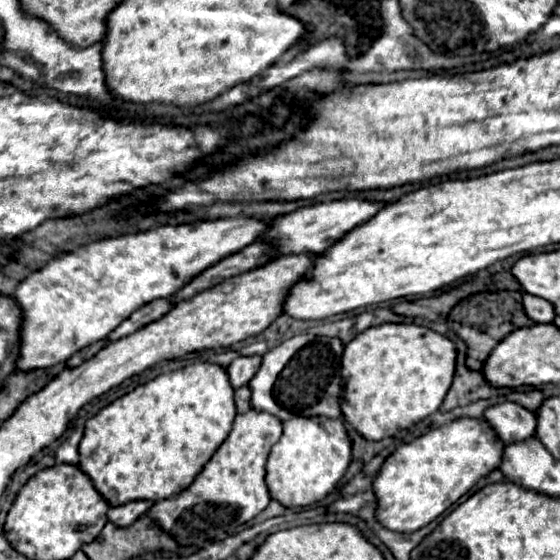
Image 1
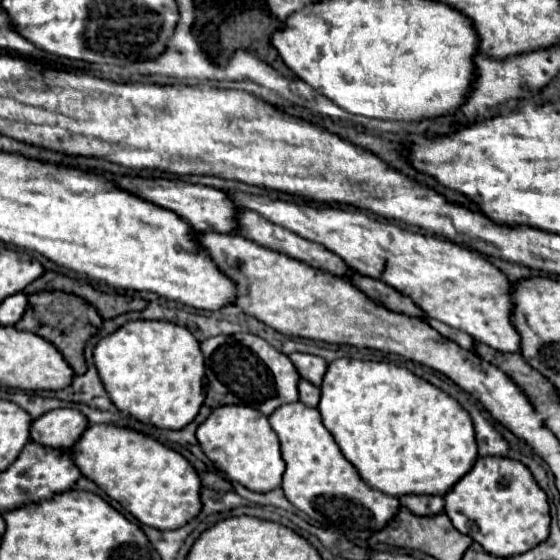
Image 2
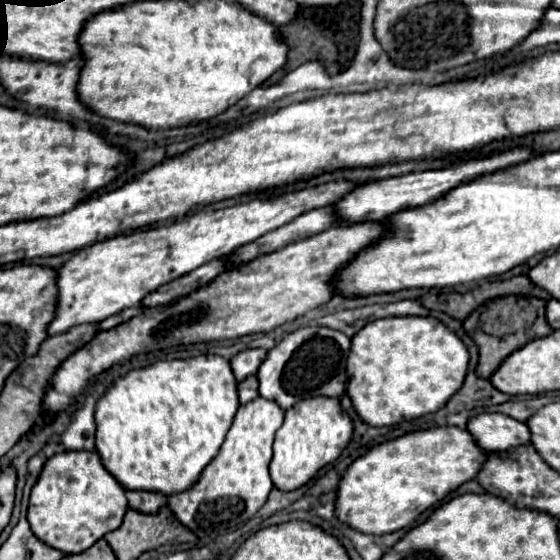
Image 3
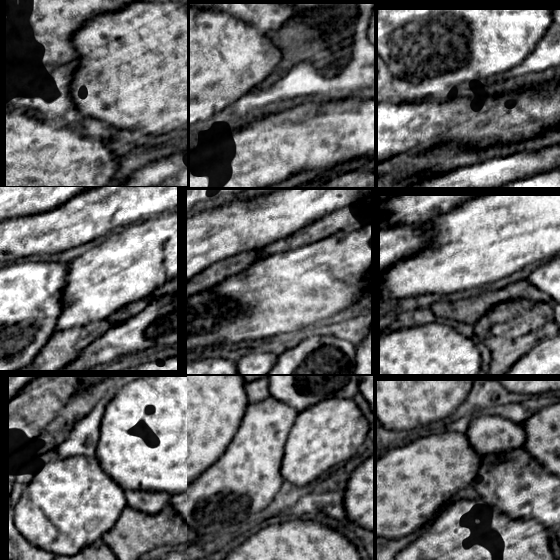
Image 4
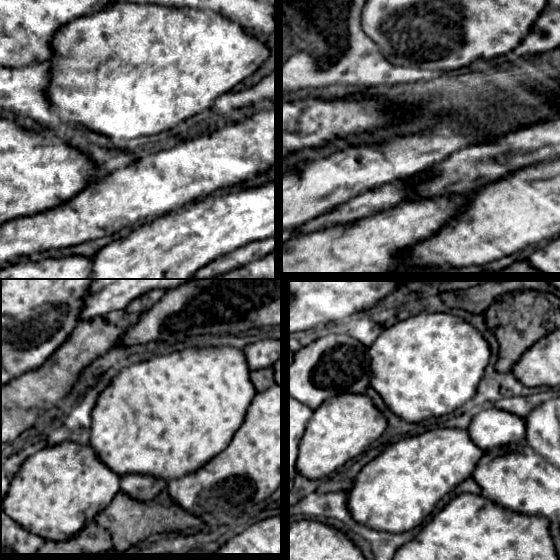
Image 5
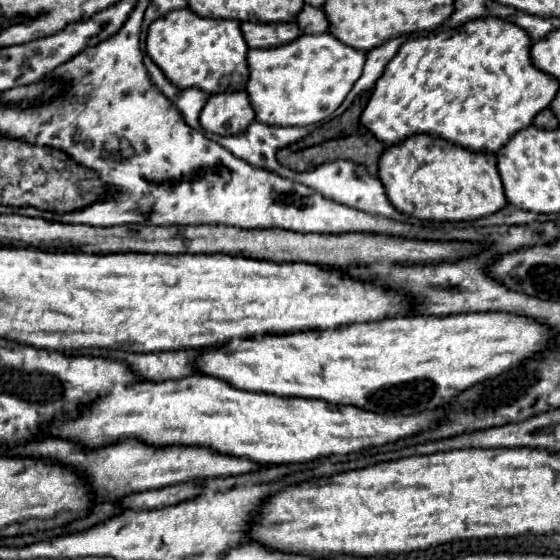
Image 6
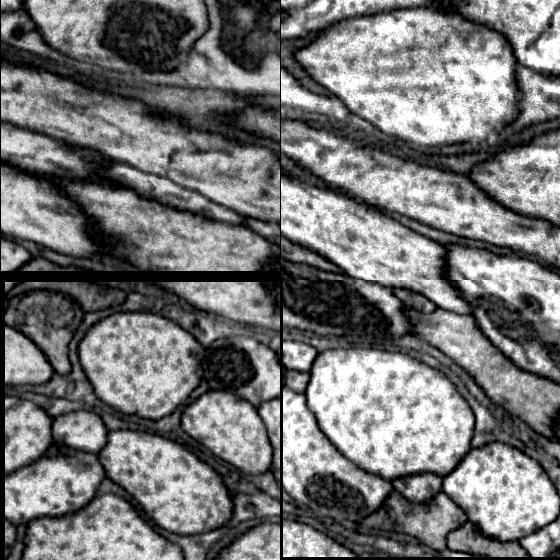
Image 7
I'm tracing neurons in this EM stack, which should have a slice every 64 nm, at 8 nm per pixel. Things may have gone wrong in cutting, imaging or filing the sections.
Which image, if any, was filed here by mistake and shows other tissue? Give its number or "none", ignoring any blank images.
6

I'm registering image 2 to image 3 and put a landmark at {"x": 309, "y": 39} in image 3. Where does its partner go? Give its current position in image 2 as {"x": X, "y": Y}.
{"x": 254, "y": 34}

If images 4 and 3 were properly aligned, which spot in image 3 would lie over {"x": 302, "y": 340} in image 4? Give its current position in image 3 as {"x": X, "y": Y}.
{"x": 297, "y": 332}

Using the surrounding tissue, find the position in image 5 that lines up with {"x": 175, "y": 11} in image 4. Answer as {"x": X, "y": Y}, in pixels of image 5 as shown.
{"x": 163, "y": 10}

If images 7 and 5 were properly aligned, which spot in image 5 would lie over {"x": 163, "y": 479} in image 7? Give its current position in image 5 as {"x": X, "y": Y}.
{"x": 410, "y": 478}

